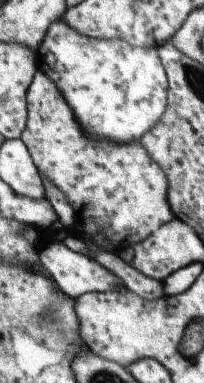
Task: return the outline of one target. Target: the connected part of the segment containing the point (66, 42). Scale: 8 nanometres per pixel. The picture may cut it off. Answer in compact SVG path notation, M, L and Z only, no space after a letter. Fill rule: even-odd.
M64 18L51 24L37 50L37 65L63 92L85 131L97 139L113 143L138 143L163 118L167 111L169 78L157 48L142 48L118 39L97 39L78 32Z

